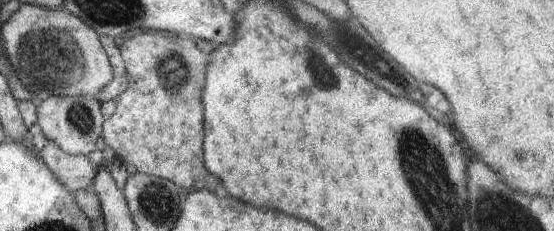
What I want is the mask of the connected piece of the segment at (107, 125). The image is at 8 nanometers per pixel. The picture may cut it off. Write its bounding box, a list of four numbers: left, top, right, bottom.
[100,31,219,191]

